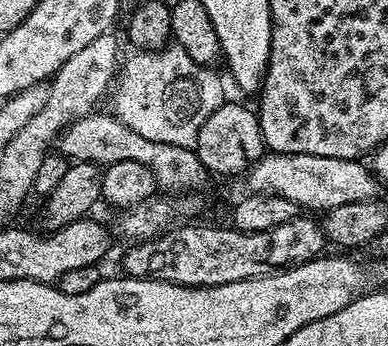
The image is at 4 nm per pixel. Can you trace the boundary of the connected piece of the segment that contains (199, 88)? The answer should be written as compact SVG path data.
M172 43L163 49L136 51L133 57L123 62L114 85L116 93L115 116L120 118L130 131L138 131L142 139L154 139L154 143L174 143L174 147L193 148L198 139L198 131L202 131L202 123L214 115L218 98L216 98L216 69L199 65L186 55L179 45Z

